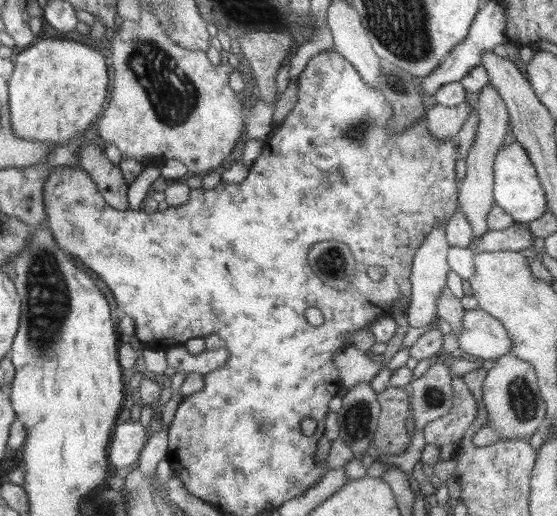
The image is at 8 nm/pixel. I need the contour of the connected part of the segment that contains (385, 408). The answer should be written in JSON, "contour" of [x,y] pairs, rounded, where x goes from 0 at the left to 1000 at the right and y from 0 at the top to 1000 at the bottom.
{"contour":[[[700,746],[677,762],[682,810],[671,837],[671,880],[716,884],[729,876],[740,843],[731,837],[731,810],[740,800],[725,752]]]}

